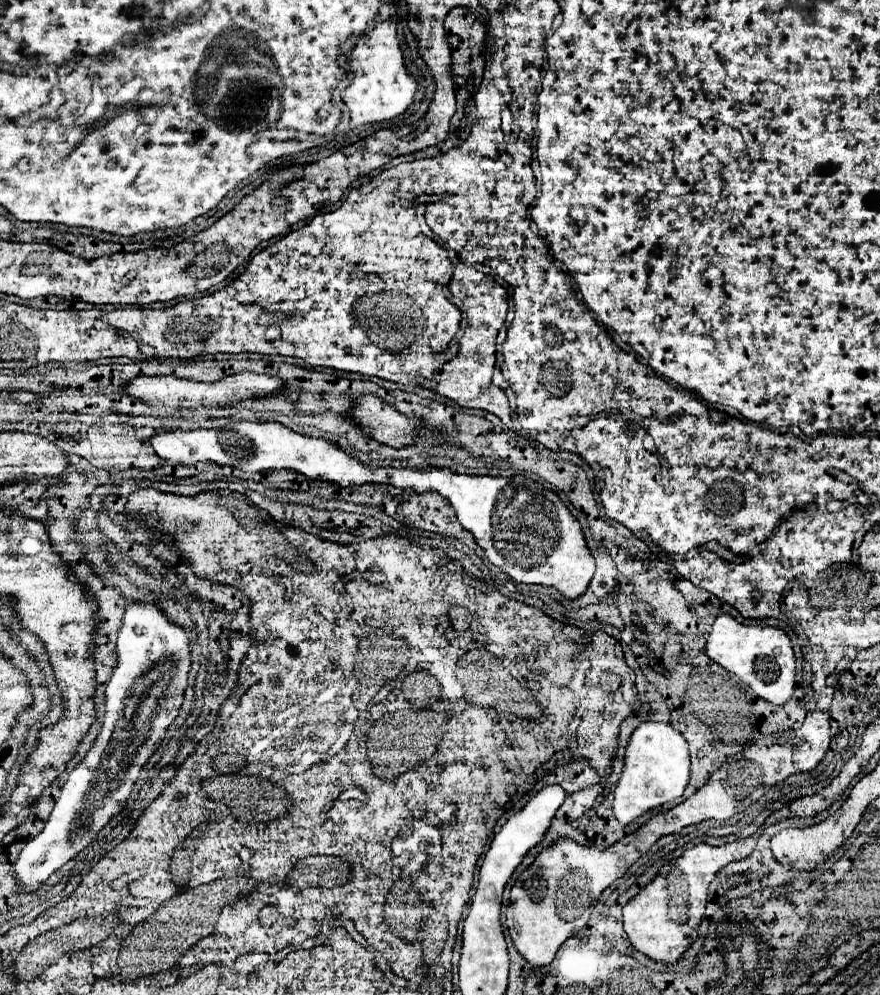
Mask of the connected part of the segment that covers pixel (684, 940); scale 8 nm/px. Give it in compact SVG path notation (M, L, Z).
M749 835L719 847L699 843L663 867L661 873L657 873L655 879L623 907L623 927L631 945L651 959L677 961L697 937L697 925L705 913L707 887L713 875L727 863L747 857L755 847L755 837L757 835Z

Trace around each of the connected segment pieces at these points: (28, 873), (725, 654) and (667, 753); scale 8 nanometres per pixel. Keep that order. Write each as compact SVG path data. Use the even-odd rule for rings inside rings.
M157 605L127 607L117 639L117 667L105 689L101 733L79 765L71 769L45 829L25 845L13 867L17 879L29 891L35 891L51 873L83 851L97 837L97 831L123 809L139 769L179 713L189 665L191 647L181 627L169 623Z
M723 613L715 619L709 639L707 639L707 655L711 661L725 667L729 673L737 675L743 683L747 683L761 699L783 705L791 699L795 689L795 655L791 647L791 639L779 627L769 625L743 625L735 621L733 615Z
M643 721L631 733L625 747L623 773L615 787L613 811L621 825L631 823L639 815L683 795L689 781L689 745L671 723Z

